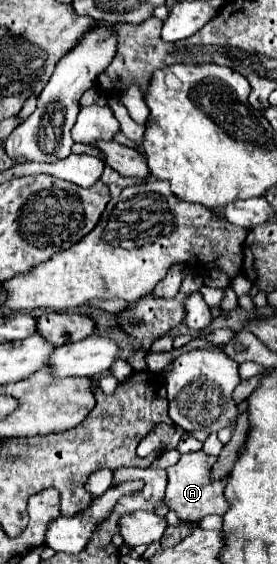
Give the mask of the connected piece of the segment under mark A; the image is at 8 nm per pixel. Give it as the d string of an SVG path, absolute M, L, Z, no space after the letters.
M195 451L195 453L187 453L181 455L181 459L167 469L169 473L169 483L167 483L167 493L165 493L165 503L169 505L169 509L177 511L181 521L201 521L207 513L225 513L225 509L229 505L225 505L225 497L223 497L223 489L225 489L225 481L211 481L209 477L209 469L213 465L215 457L207 455L205 451Z

